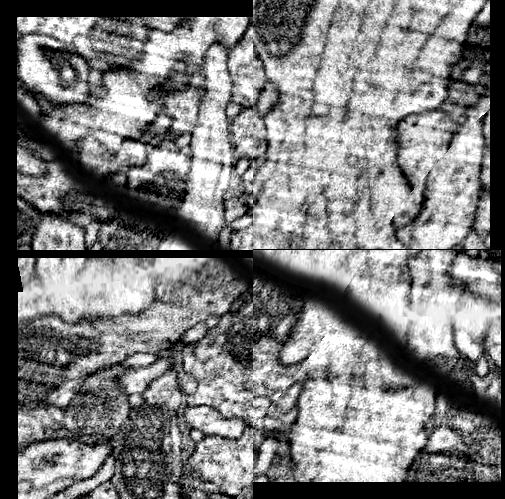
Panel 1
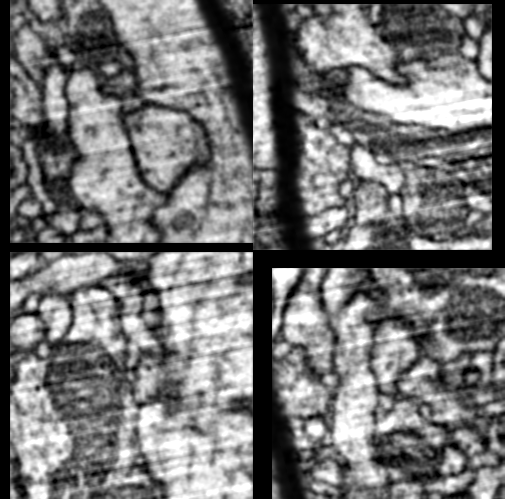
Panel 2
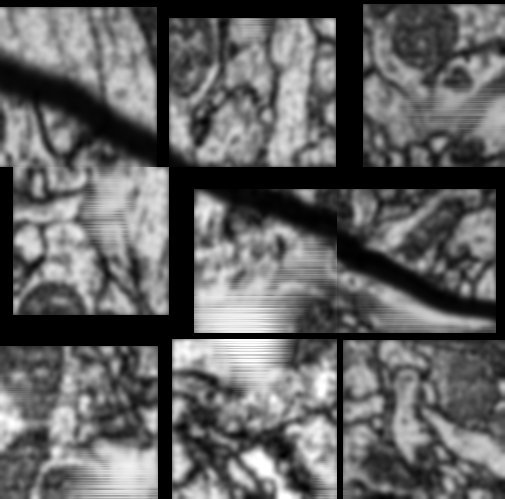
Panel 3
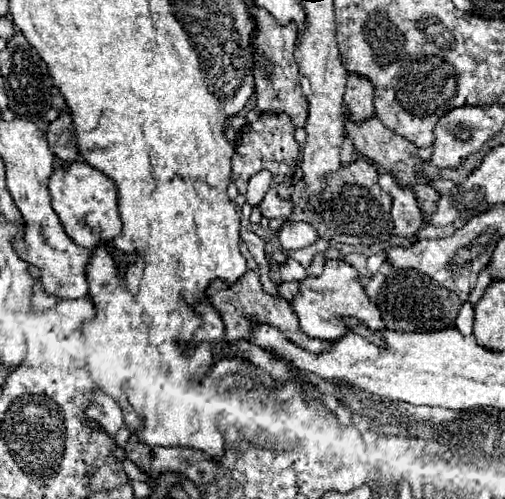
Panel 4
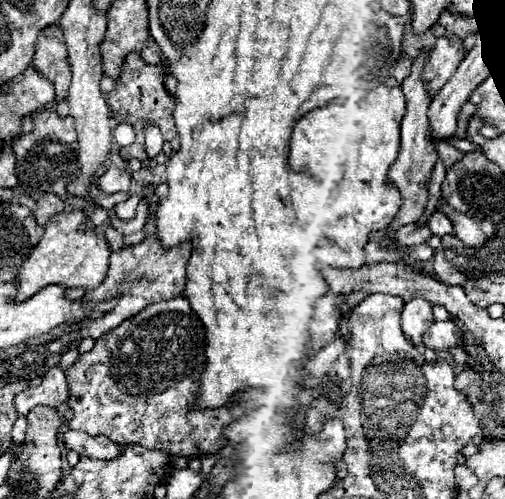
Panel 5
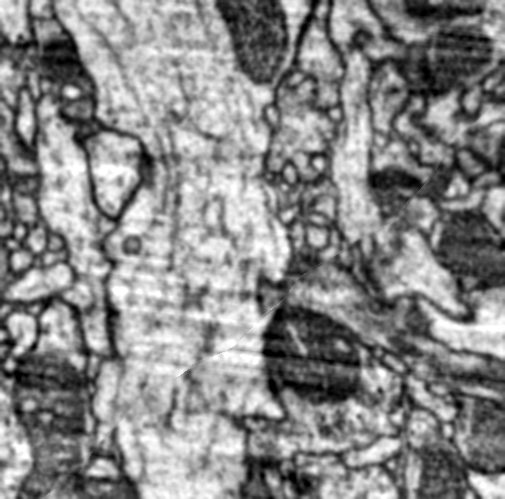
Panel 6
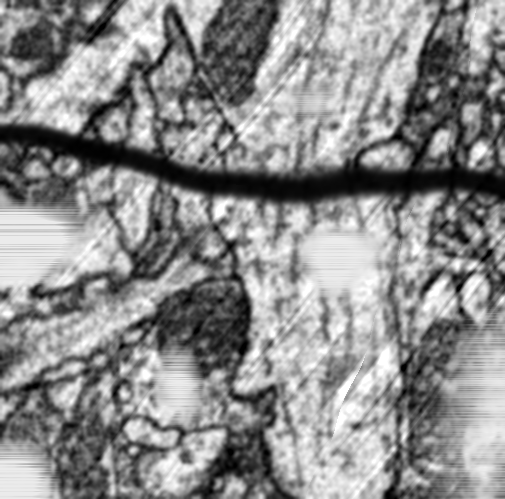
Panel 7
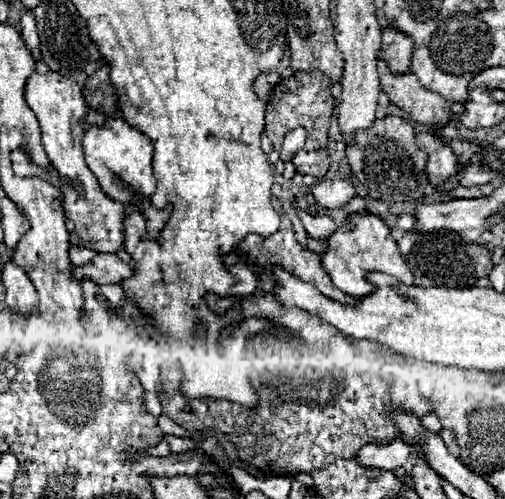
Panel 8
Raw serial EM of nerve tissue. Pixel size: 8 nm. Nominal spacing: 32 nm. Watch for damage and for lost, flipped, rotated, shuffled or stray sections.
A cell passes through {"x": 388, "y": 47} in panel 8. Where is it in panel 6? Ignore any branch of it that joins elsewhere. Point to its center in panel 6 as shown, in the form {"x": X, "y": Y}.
{"x": 390, "y": 91}

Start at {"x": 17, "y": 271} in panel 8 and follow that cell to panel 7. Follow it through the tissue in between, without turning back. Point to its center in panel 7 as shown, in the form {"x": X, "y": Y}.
{"x": 475, "y": 289}

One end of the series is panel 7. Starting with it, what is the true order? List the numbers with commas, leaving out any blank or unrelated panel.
7, 1, 6, 2, 5, 3, 4, 8

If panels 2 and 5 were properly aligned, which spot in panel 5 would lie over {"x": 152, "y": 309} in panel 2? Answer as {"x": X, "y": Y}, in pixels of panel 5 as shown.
{"x": 322, "y": 319}

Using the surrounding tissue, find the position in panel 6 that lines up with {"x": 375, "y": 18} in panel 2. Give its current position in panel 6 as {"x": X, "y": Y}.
{"x": 434, "y": 244}

